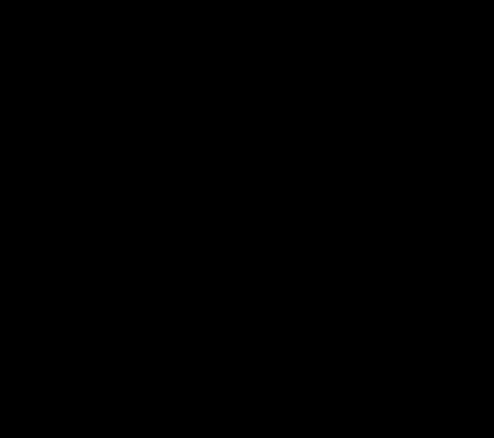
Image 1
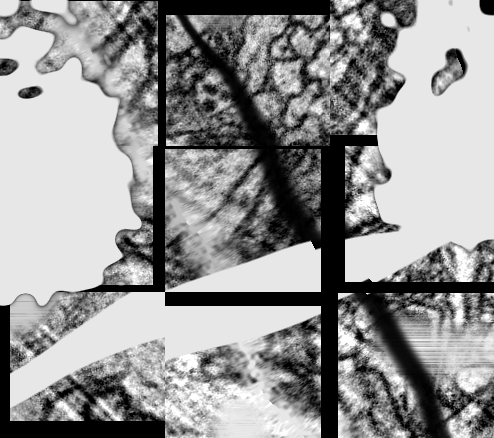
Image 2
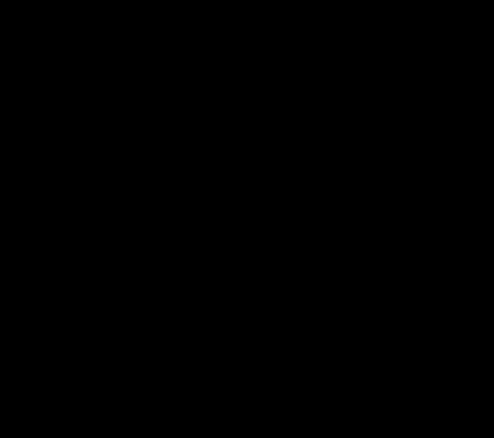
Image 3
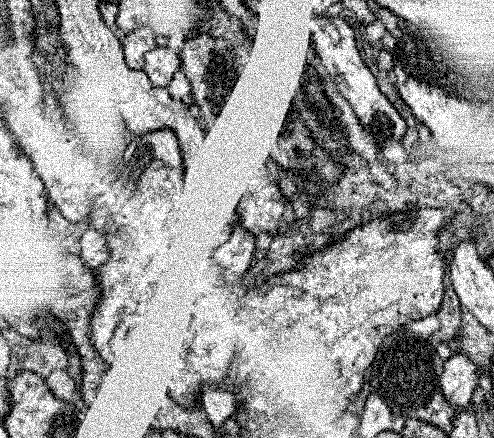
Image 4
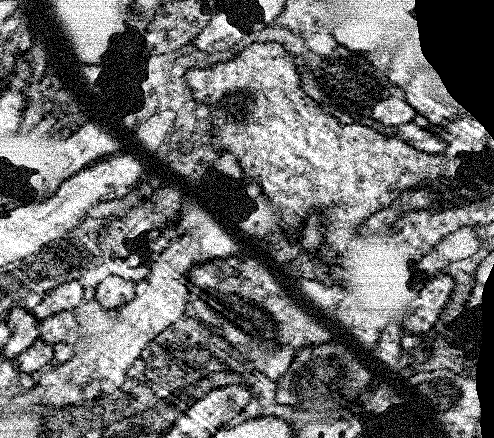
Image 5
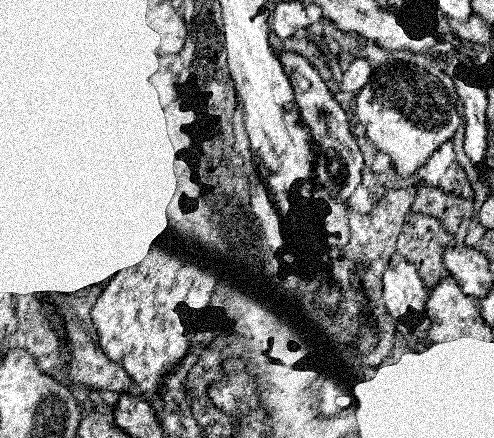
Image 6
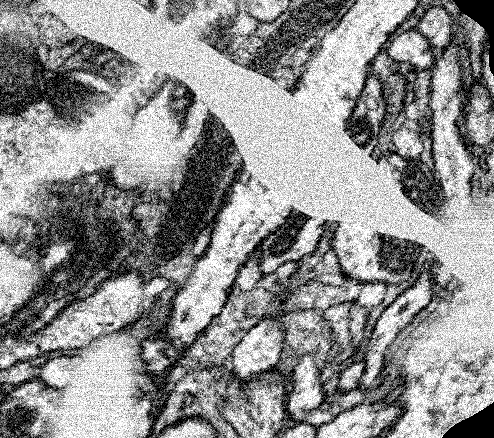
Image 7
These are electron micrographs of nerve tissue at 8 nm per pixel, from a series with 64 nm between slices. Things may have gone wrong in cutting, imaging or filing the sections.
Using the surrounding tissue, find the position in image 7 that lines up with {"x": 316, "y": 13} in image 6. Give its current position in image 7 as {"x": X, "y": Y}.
{"x": 429, "y": 67}

